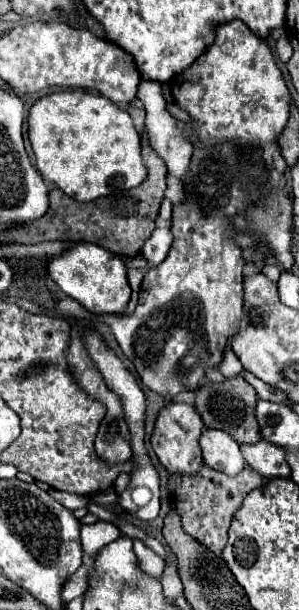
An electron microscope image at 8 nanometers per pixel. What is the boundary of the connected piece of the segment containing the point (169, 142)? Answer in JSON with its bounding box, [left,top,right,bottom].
[136,81,192,181]

